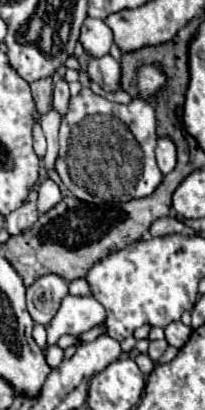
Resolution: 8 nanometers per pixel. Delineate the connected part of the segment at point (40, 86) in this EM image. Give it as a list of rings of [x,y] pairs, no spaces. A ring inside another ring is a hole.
[[[42,79],[42,81],[34,81],[32,85],[32,95],[36,101],[36,109],[40,115],[48,113],[52,107],[52,79]]]

